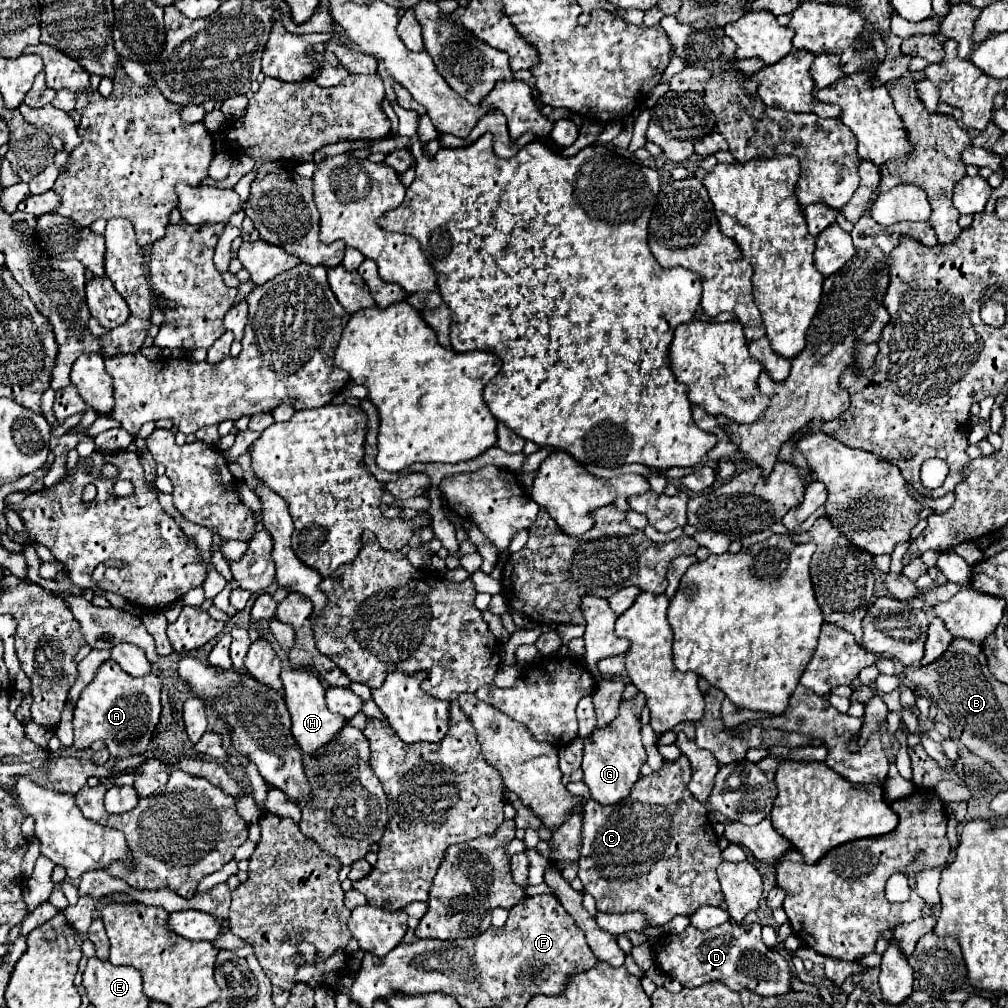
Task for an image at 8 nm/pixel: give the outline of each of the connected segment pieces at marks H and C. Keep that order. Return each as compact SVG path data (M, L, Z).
M284 667L280 677L282 677L282 683L284 683L284 701L286 701L286 707L288 707L290 717L292 717L292 735L294 735L294 739L296 739L296 743L298 743L298 747L302 751L312 753L318 747L322 747L328 741L332 741L334 735L338 735L338 731L346 725L346 721L340 719L340 715L332 713L326 707L324 685L308 669Z
M680 755L678 761L664 761L660 771L640 777L626 799L614 805L600 805L590 799L584 807L578 879L584 883L586 893L596 899L600 913L642 911L654 927L660 927L676 915L692 915L692 911L702 905L716 907L724 903L724 893L716 875L716 867L724 861L722 849L718 847L718 837L706 817L706 807L688 791L690 777L692 767L688 757Z

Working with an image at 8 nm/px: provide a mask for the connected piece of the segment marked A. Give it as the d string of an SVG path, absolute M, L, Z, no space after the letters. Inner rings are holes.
M112 659L104 661L76 703L74 747L88 749L94 741L102 741L112 757L126 759L130 755L144 753L154 727L160 721L160 689L162 681L154 673L132 677L124 673Z

